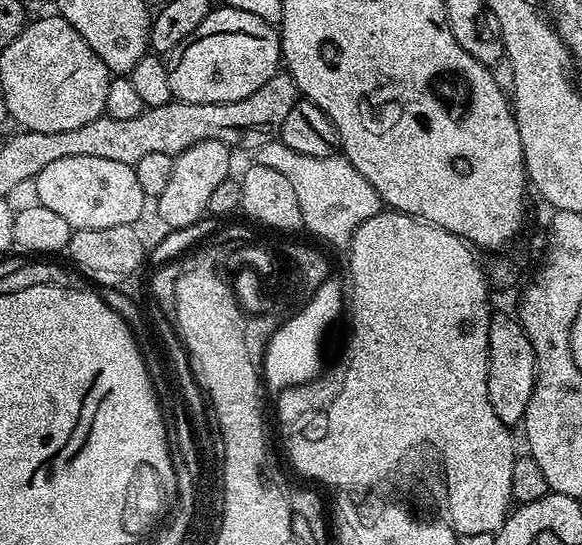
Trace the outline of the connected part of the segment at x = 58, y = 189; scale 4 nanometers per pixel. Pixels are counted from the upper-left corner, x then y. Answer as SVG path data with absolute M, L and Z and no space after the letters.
M66 156L62 160L54 160L54 164L49 164L47 168L42 168L42 172L38 172L38 176L34 180L34 186L36 186L35 201L39 205L50 208L50 212L56 213L57 216L62 216L62 220L66 220L66 224L70 224L73 230L81 230L82 228L118 228L119 226L130 226L139 223L138 220L143 216L144 205L146 205L144 193L138 184L136 167L127 166L118 160L101 160L99 156Z

